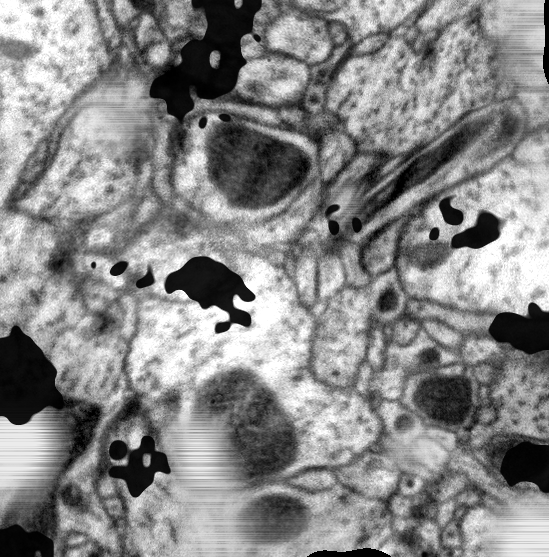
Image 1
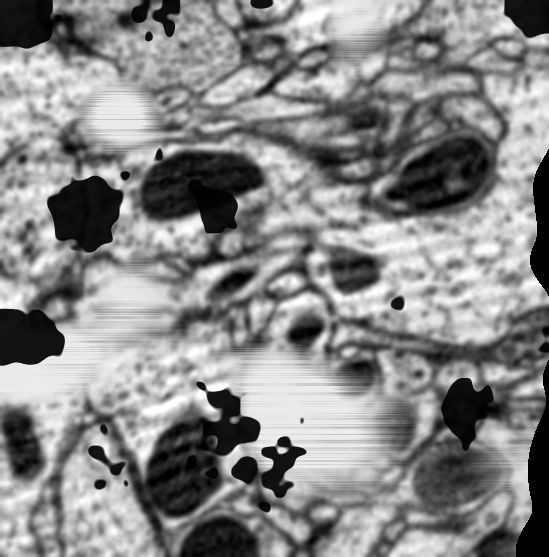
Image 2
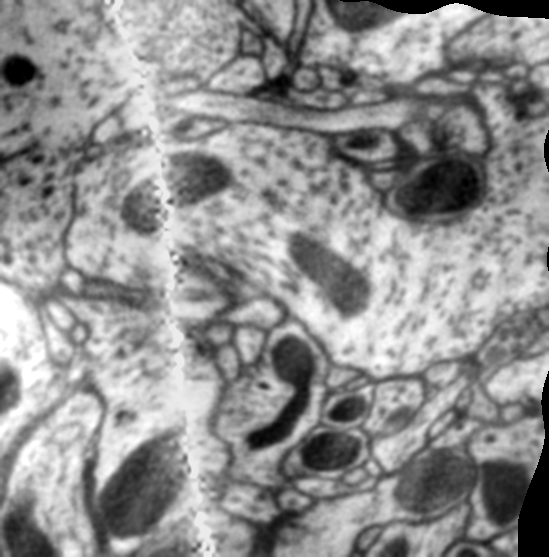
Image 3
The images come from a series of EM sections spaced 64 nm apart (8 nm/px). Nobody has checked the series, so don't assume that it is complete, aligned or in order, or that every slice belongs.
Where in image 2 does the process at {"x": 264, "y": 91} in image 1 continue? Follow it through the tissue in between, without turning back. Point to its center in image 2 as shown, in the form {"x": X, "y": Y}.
{"x": 250, "y": 80}

